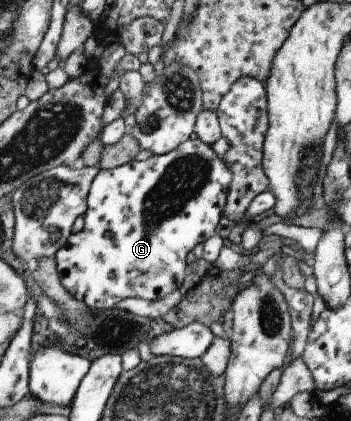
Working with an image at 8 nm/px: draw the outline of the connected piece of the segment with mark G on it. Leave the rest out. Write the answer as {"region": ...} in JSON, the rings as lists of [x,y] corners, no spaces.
{"region":[[[189,138],[179,143],[173,150],[162,155],[152,154],[145,160],[132,160],[124,165],[96,172],[92,179],[87,193],[87,208],[83,213],[83,227],[79,232],[71,233],[66,243],[55,251],[54,261],[55,268],[58,272],[58,279],[61,286],[66,289],[69,294],[86,304],[87,307],[94,311],[106,311],[114,308],[114,304],[118,300],[130,297],[138,297],[143,300],[156,300],[158,297],[163,298],[174,290],[177,290],[184,275],[184,267],[186,264],[186,253],[190,251],[194,245],[204,243],[214,233],[214,227],[220,219],[222,206],[225,204],[228,186],[231,180],[231,173],[226,164],[218,158],[209,145],[203,144],[198,138],[190,140]]]}

